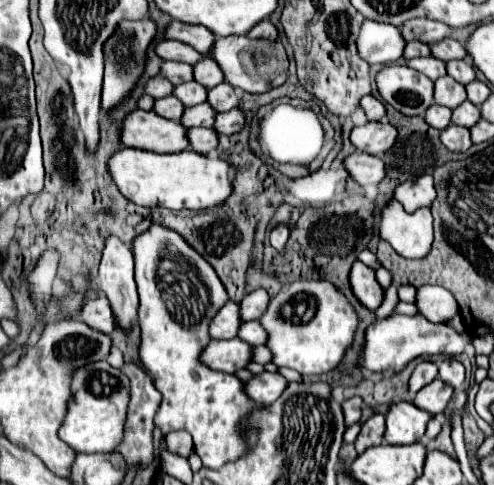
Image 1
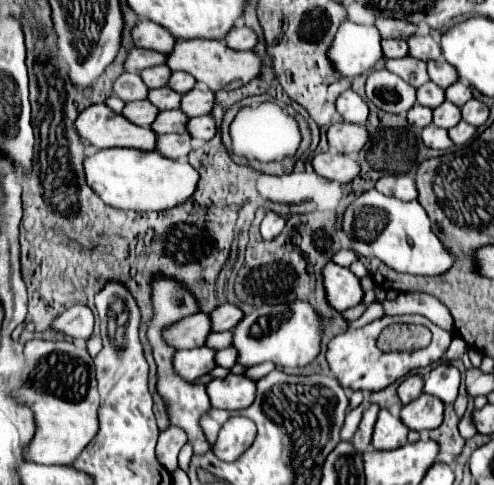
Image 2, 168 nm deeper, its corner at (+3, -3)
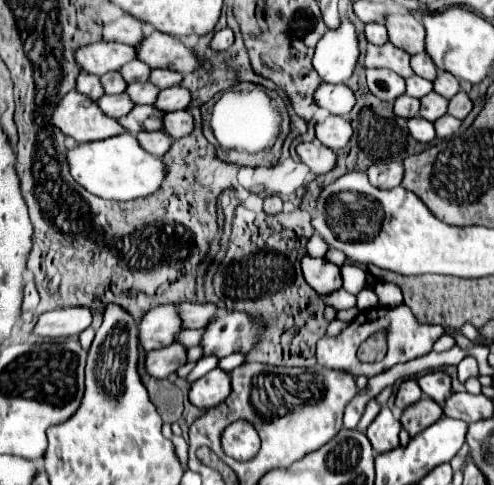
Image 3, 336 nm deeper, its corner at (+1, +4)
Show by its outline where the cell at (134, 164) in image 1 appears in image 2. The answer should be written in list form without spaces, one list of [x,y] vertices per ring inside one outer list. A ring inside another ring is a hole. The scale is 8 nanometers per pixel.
[[[99,149],[91,157],[85,159],[85,179],[87,185],[99,195],[99,199],[115,209],[131,209],[131,211],[165,211],[167,207],[175,207],[193,195],[193,187],[197,185],[197,171],[185,161],[173,161],[155,151],[141,149]]]

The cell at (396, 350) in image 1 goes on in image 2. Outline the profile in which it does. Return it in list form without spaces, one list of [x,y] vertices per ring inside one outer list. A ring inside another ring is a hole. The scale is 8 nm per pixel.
[[[403,315],[403,317],[381,317],[361,329],[347,329],[345,333],[333,337],[327,343],[327,363],[331,373],[335,375],[335,379],[341,383],[341,387],[345,389],[361,389],[361,391],[381,391],[387,385],[395,383],[397,379],[405,377],[409,371],[417,369],[417,367],[427,367],[435,361],[441,359],[441,355],[445,353],[445,347],[449,347],[451,343],[451,333],[433,325],[427,317],[423,315]],[[391,323],[421,323],[425,327],[431,329],[433,339],[425,349],[417,349],[417,351],[393,351],[393,353],[383,353],[375,347],[375,341],[379,337],[379,333],[383,331],[383,327],[391,325]]]

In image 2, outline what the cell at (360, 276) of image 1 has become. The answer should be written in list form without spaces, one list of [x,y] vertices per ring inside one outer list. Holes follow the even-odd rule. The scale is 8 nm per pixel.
[[[327,263],[321,271],[321,277],[323,277],[323,289],[325,289],[327,303],[333,309],[345,311],[361,303],[363,299],[361,285],[357,283],[357,277],[347,267]]]

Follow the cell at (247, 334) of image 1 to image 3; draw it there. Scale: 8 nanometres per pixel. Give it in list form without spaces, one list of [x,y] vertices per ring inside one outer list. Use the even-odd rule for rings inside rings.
[[[183,330],[179,336],[177,336],[179,344],[183,346],[199,346],[199,340],[203,338],[203,330]]]

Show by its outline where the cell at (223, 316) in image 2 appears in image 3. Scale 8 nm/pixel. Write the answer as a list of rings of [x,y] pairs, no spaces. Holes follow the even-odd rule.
[[[211,302],[179,304],[179,314],[183,316],[183,324],[187,328],[205,328],[217,316],[217,312],[219,312],[219,308]]]

